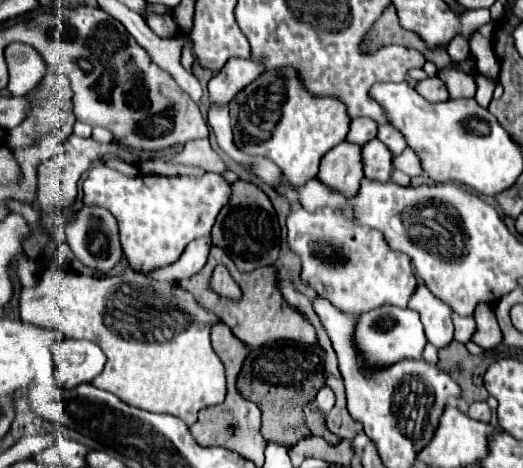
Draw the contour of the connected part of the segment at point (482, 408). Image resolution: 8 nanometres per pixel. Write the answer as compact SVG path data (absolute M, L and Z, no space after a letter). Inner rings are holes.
M483 401L483 403L473 403L469 407L469 417L475 419L475 421L483 421L483 423L489 423L491 421L491 409L489 405Z

